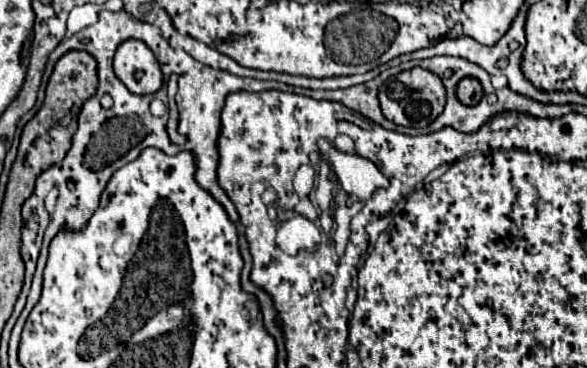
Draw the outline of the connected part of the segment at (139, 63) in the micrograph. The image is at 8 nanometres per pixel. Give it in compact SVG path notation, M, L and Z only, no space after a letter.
M128 39L116 49L114 73L134 95L156 93L164 83L154 53L138 39Z

